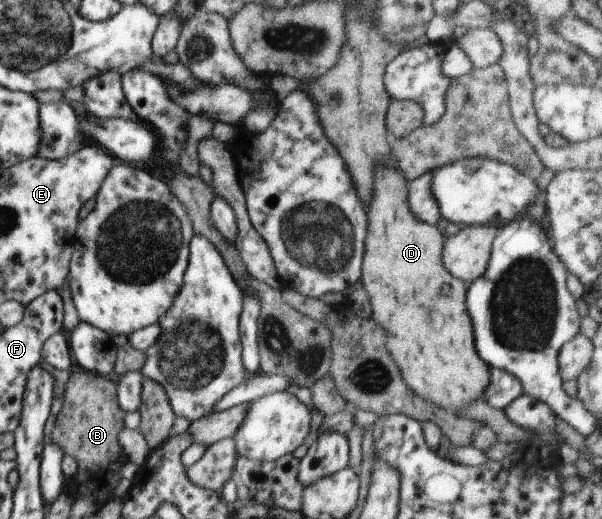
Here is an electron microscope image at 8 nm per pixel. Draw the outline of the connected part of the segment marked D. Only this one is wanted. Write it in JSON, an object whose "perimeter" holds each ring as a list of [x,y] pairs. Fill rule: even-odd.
{"perimeter":[[[377,165],[375,169],[375,189],[373,189],[373,199],[369,203],[369,209],[367,209],[367,241],[365,241],[365,257],[363,257],[363,289],[369,293],[369,301],[373,305],[373,319],[385,329],[387,333],[387,349],[391,353],[391,357],[395,359],[395,363],[401,367],[401,373],[403,373],[403,379],[407,383],[407,387],[411,391],[415,391],[419,397],[427,399],[431,403],[438,405],[440,408],[451,410],[454,413],[460,413],[461,409],[475,397],[479,397],[485,387],[490,382],[490,367],[487,367],[488,363],[481,361],[481,357],[477,355],[475,351],[475,343],[473,343],[473,329],[471,329],[471,321],[469,321],[469,315],[467,315],[467,309],[465,309],[465,283],[463,281],[455,281],[453,275],[449,275],[449,271],[445,271],[443,263],[441,263],[441,251],[443,251],[443,233],[439,231],[439,227],[435,225],[427,225],[423,221],[419,221],[413,211],[409,209],[409,203],[407,203],[407,179],[403,173],[399,173],[395,167],[389,167],[389,165]]]}

